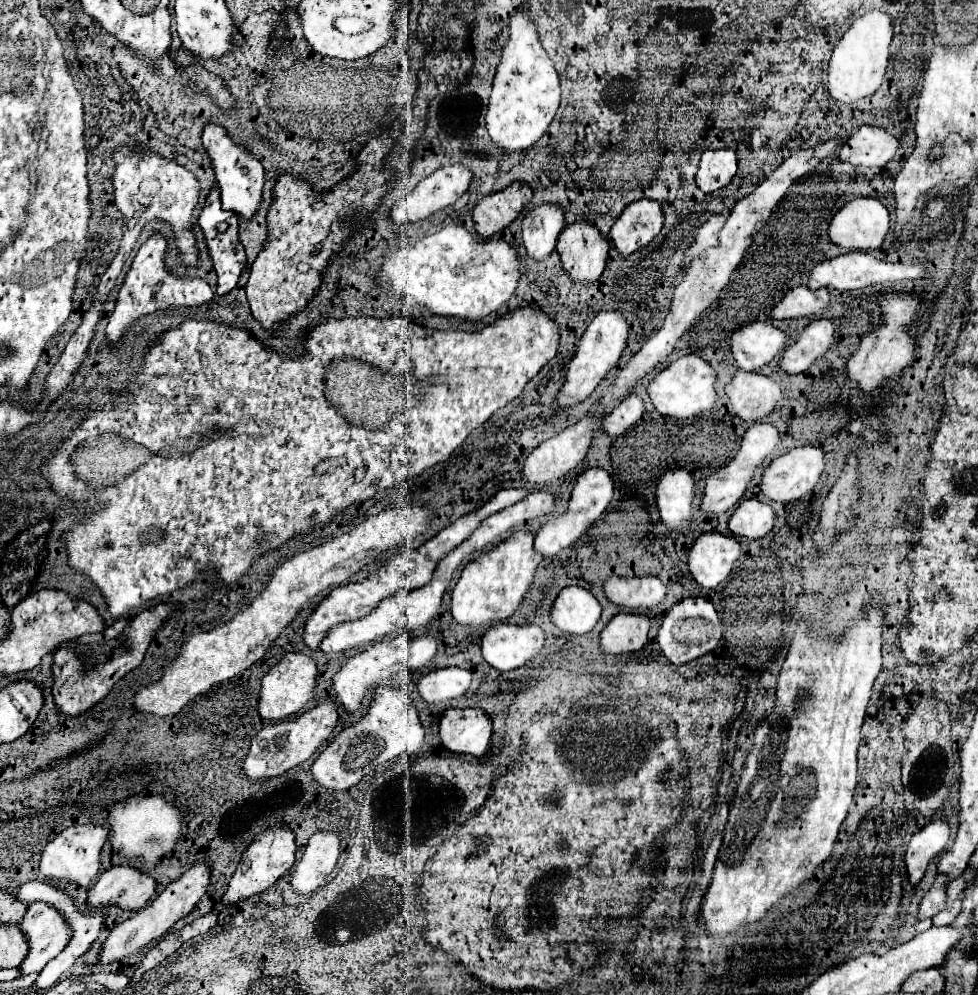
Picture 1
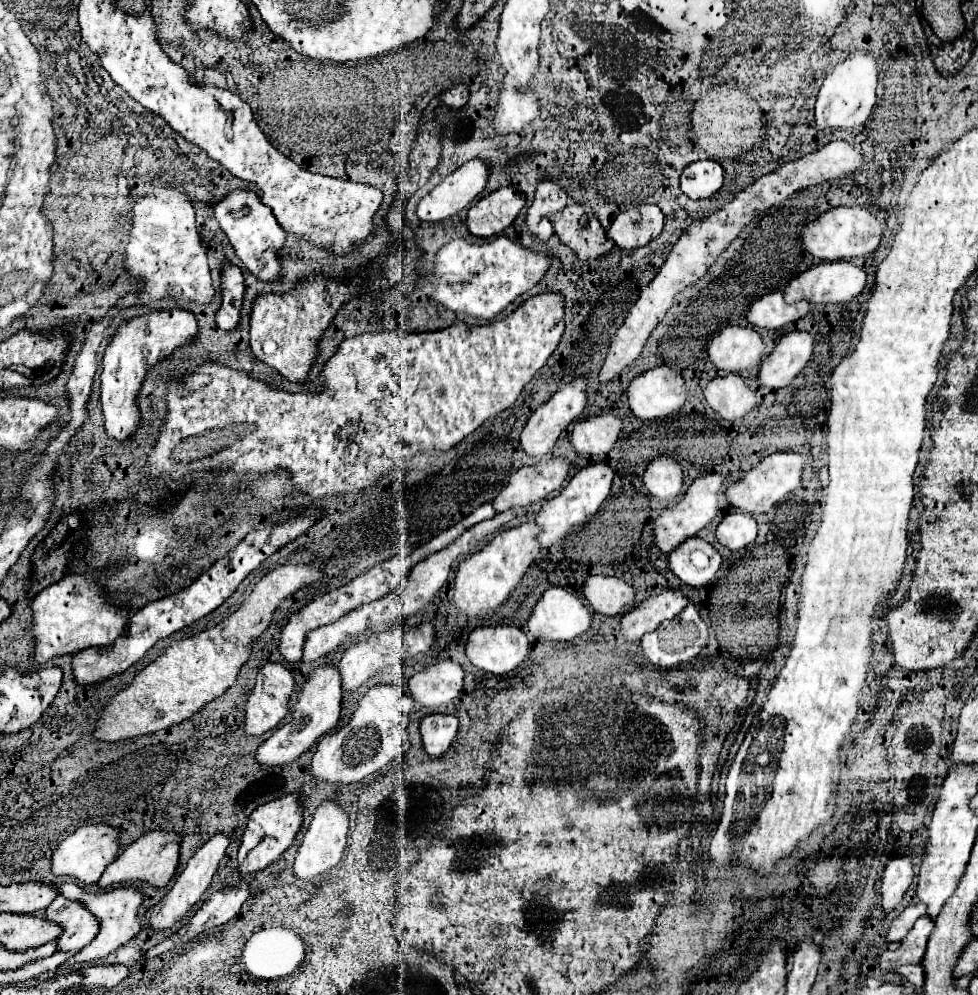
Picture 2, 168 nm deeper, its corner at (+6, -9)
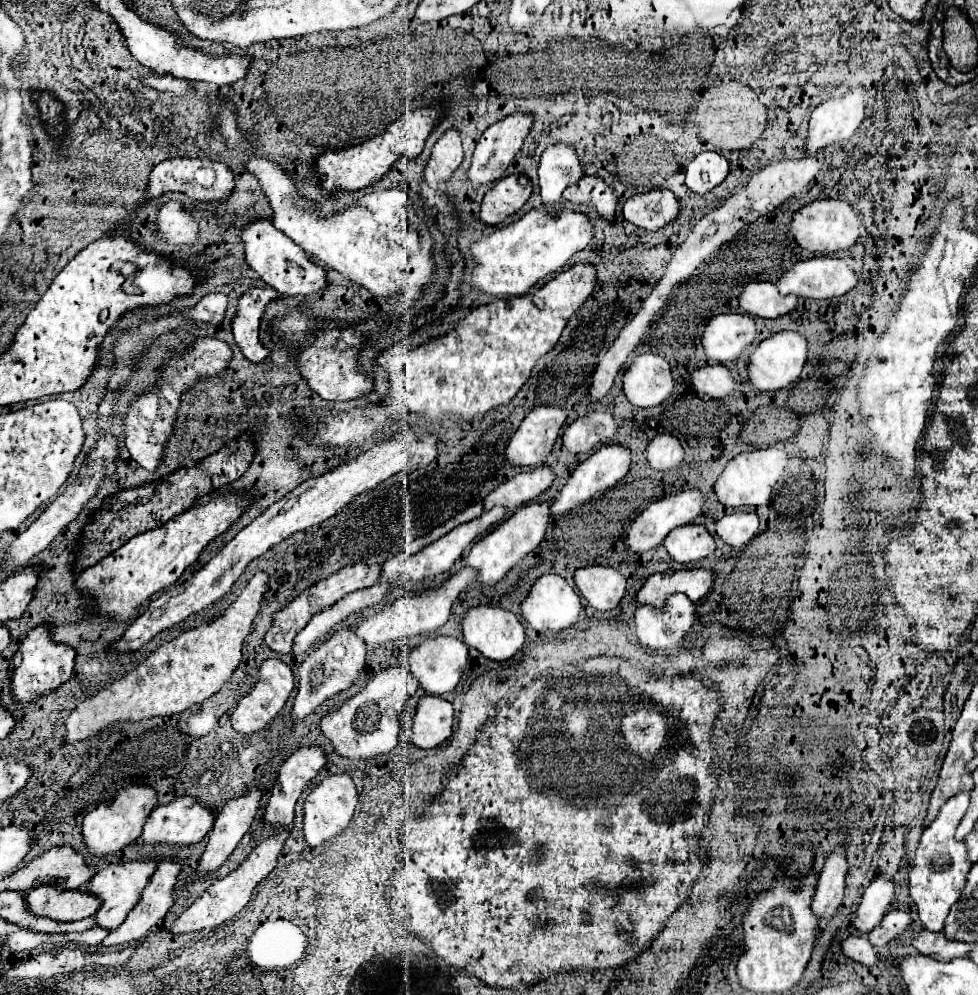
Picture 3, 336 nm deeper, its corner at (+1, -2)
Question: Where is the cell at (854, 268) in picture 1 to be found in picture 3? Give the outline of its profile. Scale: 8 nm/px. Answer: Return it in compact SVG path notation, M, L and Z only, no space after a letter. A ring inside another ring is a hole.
M818 255L792 265L778 281L780 293L794 293L808 299L834 299L846 295L858 283L856 273L830 255Z

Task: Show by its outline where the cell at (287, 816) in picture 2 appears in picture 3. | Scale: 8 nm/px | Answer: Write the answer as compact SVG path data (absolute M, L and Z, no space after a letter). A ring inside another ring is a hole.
M304 745L296 749L280 767L278 779L274 783L272 797L266 807L266 823L284 825L292 829L294 805L300 793L308 787L308 783L318 775L318 771L326 765L326 751L316 745Z

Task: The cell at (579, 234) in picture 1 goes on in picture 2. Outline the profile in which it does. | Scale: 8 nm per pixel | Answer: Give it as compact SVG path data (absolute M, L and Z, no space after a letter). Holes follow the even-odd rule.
M581 204L565 206L561 212L551 216L551 224L559 242L571 248L577 260L597 260L615 246L607 240L605 230L593 212Z

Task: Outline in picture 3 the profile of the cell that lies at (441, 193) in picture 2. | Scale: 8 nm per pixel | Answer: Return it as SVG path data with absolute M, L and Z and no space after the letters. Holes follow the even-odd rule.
M516 111L508 117L504 117L502 121L490 125L484 135L480 137L478 145L476 145L476 151L474 151L474 159L472 159L472 167L468 171L468 183L472 187L478 187L478 185L484 185L484 183L494 183L498 181L506 167L514 161L514 155L520 151L524 139L528 137L530 133L530 127L534 123L534 115L532 113L522 113L522 111Z

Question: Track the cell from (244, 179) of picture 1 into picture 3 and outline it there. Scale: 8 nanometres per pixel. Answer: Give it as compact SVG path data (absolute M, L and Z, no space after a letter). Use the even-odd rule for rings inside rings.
M260 219L248 223L248 227L242 233L242 241L246 245L246 261L248 265L262 277L262 281L276 289L280 295L312 295L318 291L324 291L328 287L326 271L314 263L310 263L308 255L284 233L280 233L272 221Z

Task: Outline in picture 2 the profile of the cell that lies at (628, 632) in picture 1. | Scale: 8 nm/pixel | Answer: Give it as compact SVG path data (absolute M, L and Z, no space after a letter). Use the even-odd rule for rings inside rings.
M663 590L621 618L621 636L627 642L639 642L643 634L653 632L665 618L673 618L687 604L687 598L679 590Z

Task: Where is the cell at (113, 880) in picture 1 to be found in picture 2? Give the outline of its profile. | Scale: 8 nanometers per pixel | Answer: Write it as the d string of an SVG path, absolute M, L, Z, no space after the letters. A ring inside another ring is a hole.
M161 830L147 832L105 868L97 886L105 890L109 886L121 886L123 882L147 882L149 886L163 888L175 874L177 864L179 864L179 836Z

